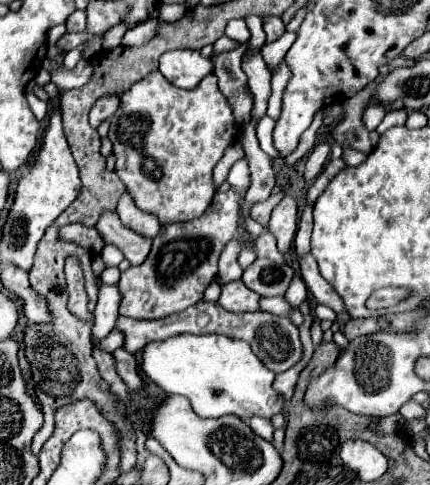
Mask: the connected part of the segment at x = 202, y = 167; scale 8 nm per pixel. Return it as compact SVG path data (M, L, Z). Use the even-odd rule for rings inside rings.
M159 71L149 73L149 77L137 81L133 89L127 89L121 95L119 109L111 117L109 129L109 139L117 157L117 175L125 183L135 205L147 213L153 213L161 225L191 221L205 213L211 197L215 195L211 171L237 137L239 123L233 117L227 97L219 91L215 77L205 77L195 89L187 91L171 85Z

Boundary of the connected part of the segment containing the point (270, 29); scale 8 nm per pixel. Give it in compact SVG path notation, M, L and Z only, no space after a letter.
M265 15L265 17L263 17L263 31L265 31L265 35L267 35L265 45L269 45L269 43L277 41L277 39L285 33L285 25L283 25L281 17L275 17L275 15Z

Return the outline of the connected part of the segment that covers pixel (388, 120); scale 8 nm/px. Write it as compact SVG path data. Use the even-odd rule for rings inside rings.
M399 109L399 111L389 111L385 115L385 119L381 121L381 125L377 127L377 133L383 135L387 129L395 127L395 125L405 125L405 119L407 119L407 111L405 109Z

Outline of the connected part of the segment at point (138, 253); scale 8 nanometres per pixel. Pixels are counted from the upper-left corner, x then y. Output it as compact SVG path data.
M103 211L95 227L101 233L105 245L115 245L121 249L131 265L141 265L149 255L151 239L145 239L143 235L127 229L117 217L117 211Z

